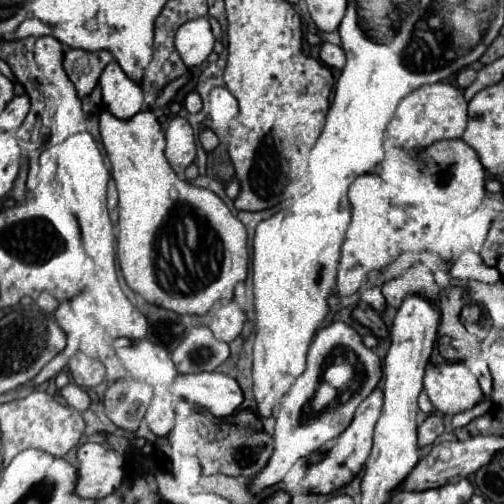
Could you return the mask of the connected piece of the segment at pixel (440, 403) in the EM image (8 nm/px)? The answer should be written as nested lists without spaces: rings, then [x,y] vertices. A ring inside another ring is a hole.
[[[461,362],[445,364],[441,368],[429,364],[423,384],[435,410],[441,414],[455,416],[485,400],[477,378]]]

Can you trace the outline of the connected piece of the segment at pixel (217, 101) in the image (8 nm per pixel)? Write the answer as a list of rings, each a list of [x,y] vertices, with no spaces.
[[[213,88],[211,90],[211,106],[209,106],[209,118],[213,126],[221,126],[231,122],[239,112],[237,100],[227,88]]]

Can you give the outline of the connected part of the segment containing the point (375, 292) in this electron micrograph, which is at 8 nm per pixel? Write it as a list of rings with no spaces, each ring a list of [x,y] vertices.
[[[373,286],[373,288],[363,288],[363,290],[359,290],[359,296],[361,296],[361,300],[365,300],[371,308],[375,308],[375,310],[383,310],[385,308],[385,300],[383,300],[383,294],[381,294],[381,290],[377,288],[377,286]]]

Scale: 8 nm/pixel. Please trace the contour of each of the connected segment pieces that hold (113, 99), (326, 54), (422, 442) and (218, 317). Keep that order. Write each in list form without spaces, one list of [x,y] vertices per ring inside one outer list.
[[[115,60],[105,66],[99,82],[103,90],[103,104],[113,116],[127,120],[143,108],[143,90],[137,82],[127,78]]]
[[[323,44],[319,56],[331,69],[341,70],[345,64],[345,52],[341,46],[335,46],[335,44]]]
[[[429,414],[425,422],[419,426],[419,446],[429,446],[437,440],[437,436],[443,434],[443,420],[439,414]]]
[[[231,300],[227,304],[221,304],[213,312],[213,320],[211,320],[209,328],[217,340],[223,340],[229,344],[241,334],[243,324],[245,324],[245,312],[237,306],[237,302]]]

